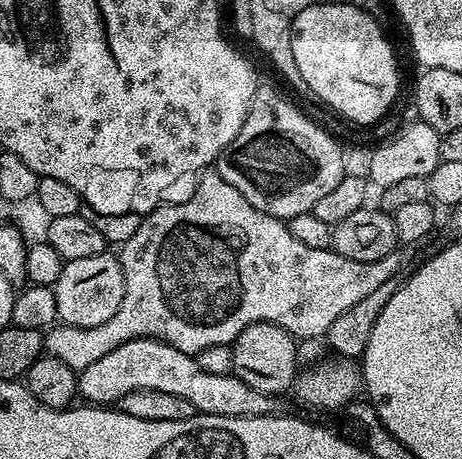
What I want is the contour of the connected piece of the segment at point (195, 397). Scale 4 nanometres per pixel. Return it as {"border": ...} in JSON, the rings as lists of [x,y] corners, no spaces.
{"border":[[[130,340],[117,350],[109,350],[102,358],[97,358],[93,366],[85,366],[78,373],[79,390],[78,395],[83,396],[88,405],[91,406],[115,406],[118,405],[125,394],[137,390],[161,390],[161,394],[173,394],[177,398],[185,398],[195,407],[196,413],[204,416],[270,416],[280,411],[279,404],[274,395],[262,392],[256,388],[249,387],[246,382],[234,374],[209,374],[209,370],[201,370],[198,359],[190,352],[182,352],[173,346],[169,346],[164,340]]]}

